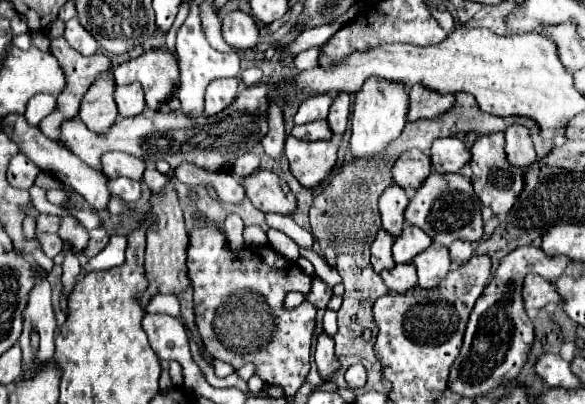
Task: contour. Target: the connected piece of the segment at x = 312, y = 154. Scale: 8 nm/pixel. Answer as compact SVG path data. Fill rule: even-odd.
M287 137L285 155L295 179L305 187L317 187L331 173L337 161L337 149L331 141L297 141Z

